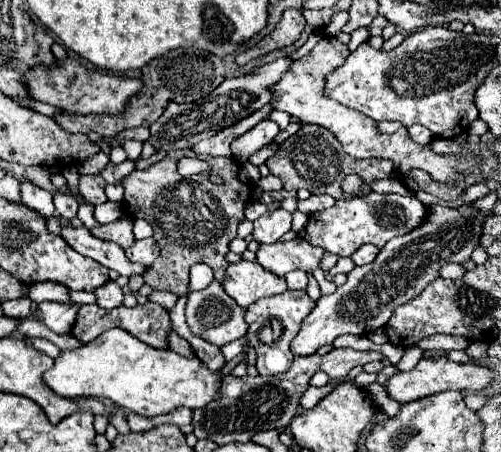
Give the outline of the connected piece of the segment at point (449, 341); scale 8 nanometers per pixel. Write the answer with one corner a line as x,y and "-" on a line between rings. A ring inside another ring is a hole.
437,334
437,336
421,340
417,346
421,350
465,350
469,346
469,340
465,340
463,336

